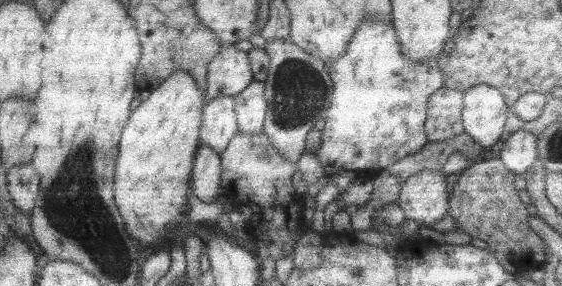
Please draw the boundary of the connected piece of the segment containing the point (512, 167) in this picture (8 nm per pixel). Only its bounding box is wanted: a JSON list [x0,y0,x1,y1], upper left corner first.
[500,130,537,174]

